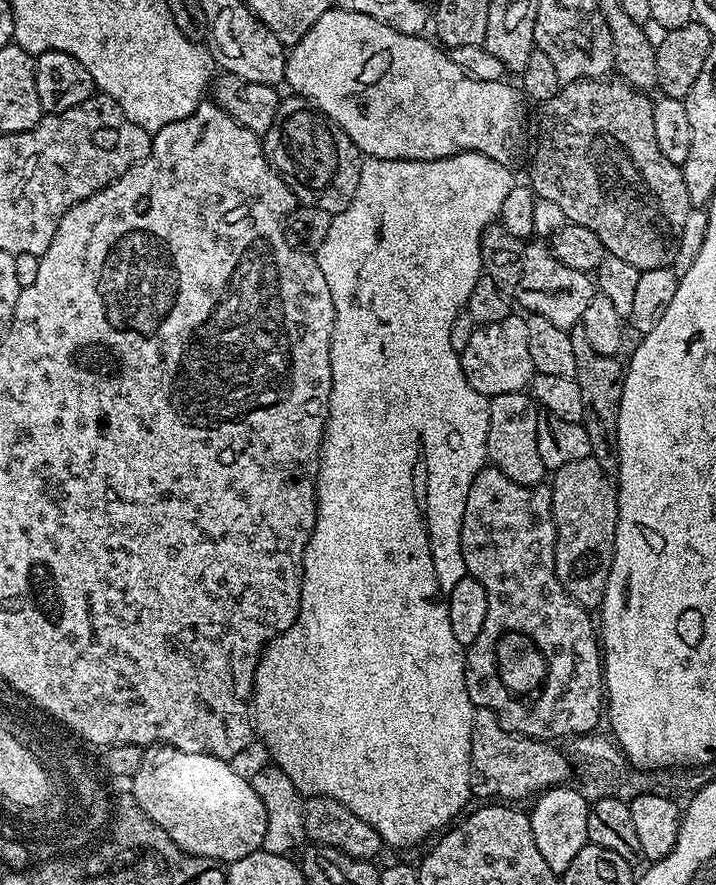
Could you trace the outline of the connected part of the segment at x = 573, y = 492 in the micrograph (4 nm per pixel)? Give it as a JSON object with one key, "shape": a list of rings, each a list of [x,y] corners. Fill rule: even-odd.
{"shape":[[[591,456],[578,462],[566,462],[566,466],[555,469],[552,489],[552,513],[556,519],[556,573],[558,582],[586,609],[599,609],[606,594],[606,582],[610,578],[610,566],[614,562],[616,549],[616,527],[618,526],[618,488],[613,477],[602,470],[602,466]]]}

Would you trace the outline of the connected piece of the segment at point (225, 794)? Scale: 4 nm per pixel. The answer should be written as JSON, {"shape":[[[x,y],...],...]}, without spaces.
{"shape":[[[156,744],[155,746],[144,748],[142,766],[138,766],[138,770],[130,777],[130,784],[132,784],[130,794],[135,798],[137,806],[154,822],[158,822],[158,826],[162,826],[162,830],[166,830],[166,834],[170,834],[172,841],[174,841],[183,852],[187,852],[188,855],[205,856],[207,859],[230,865],[236,860],[241,860],[250,854],[261,851],[263,838],[266,833],[266,807],[264,807],[262,799],[258,798],[258,794],[252,789],[250,780],[244,780],[239,774],[234,774],[234,770],[229,761],[219,760],[213,756],[207,756],[206,754],[190,754],[186,750],[178,750],[173,744]]]}

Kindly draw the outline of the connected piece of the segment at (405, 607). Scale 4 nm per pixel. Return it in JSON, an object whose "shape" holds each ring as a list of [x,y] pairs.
{"shape":[[[460,152],[450,158],[438,158],[437,160],[373,160],[365,159],[360,166],[358,174],[358,190],[354,190],[354,198],[350,198],[350,206],[346,210],[335,213],[330,222],[330,230],[326,230],[326,238],[322,238],[320,247],[315,249],[314,255],[322,274],[326,274],[326,286],[330,286],[330,298],[334,302],[334,334],[330,342],[330,402],[328,403],[328,421],[324,427],[324,445],[320,447],[320,473],[316,479],[316,521],[314,530],[310,534],[308,544],[304,548],[304,581],[300,591],[300,613],[298,618],[280,636],[276,637],[271,644],[265,648],[260,655],[260,661],[256,667],[256,683],[252,689],[250,701],[250,711],[254,717],[255,735],[268,748],[268,755],[271,763],[280,767],[286,772],[287,777],[300,793],[305,797],[325,796],[334,798],[346,806],[346,810],[354,810],[362,822],[370,822],[374,830],[378,830],[381,841],[392,848],[412,848],[415,844],[420,844],[431,832],[439,833],[447,829],[469,807],[468,800],[473,799],[472,795],[472,723],[476,708],[472,703],[464,669],[466,667],[466,648],[454,638],[454,630],[450,630],[450,618],[448,617],[448,595],[454,586],[464,575],[466,569],[462,558],[462,546],[460,545],[460,531],[462,530],[462,518],[466,514],[466,498],[470,494],[470,486],[474,486],[474,478],[486,467],[488,460],[488,447],[486,438],[488,437],[488,402],[489,397],[478,394],[470,382],[466,382],[466,374],[460,365],[460,353],[450,346],[450,326],[454,326],[454,318],[467,305],[470,298],[470,290],[482,275],[482,250],[480,249],[480,239],[482,234],[499,217],[502,210],[502,202],[506,199],[506,194],[510,193],[514,185],[512,179],[513,169],[506,164],[499,164],[490,158],[486,158],[477,152]]]}

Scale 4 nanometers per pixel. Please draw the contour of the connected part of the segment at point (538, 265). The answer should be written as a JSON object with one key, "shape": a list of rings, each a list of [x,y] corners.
{"shape":[[[528,242],[524,245],[522,282],[518,286],[515,299],[520,300],[521,306],[525,308],[525,310],[523,309],[525,313],[550,318],[550,322],[554,322],[554,326],[562,326],[571,330],[579,325],[582,314],[586,314],[586,306],[590,306],[590,298],[594,298],[598,294],[593,277],[582,270],[573,270],[572,267],[566,266],[566,262],[558,262],[558,258],[552,253],[551,247],[547,243],[532,243]]]}

